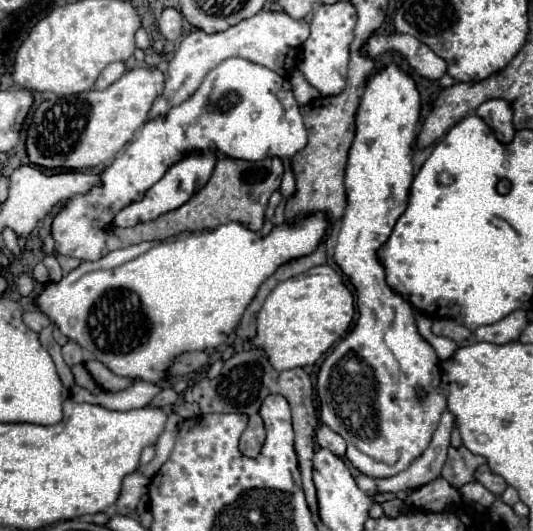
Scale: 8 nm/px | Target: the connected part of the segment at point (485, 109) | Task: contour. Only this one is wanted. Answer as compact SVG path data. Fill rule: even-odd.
M504 99L484 101L476 109L476 115L482 117L496 131L496 137L502 143L510 143L512 141L516 129L512 125L512 107L508 105L508 101L504 101Z

